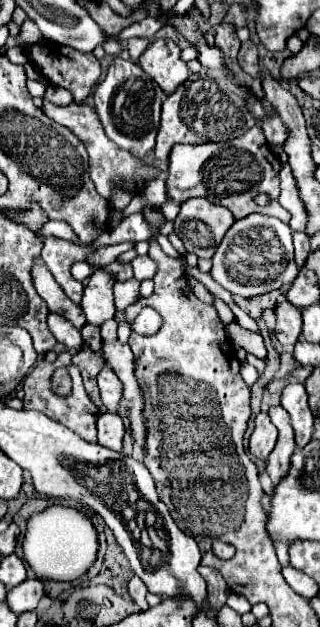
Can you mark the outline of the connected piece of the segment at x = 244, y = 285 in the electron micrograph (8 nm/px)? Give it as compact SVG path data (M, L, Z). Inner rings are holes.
M249 214L241 220L235 220L229 234L225 234L221 246L217 248L217 256L213 256L211 276L231 294L251 298L293 282L297 270L299 268L293 260L291 228L279 218L265 214Z

